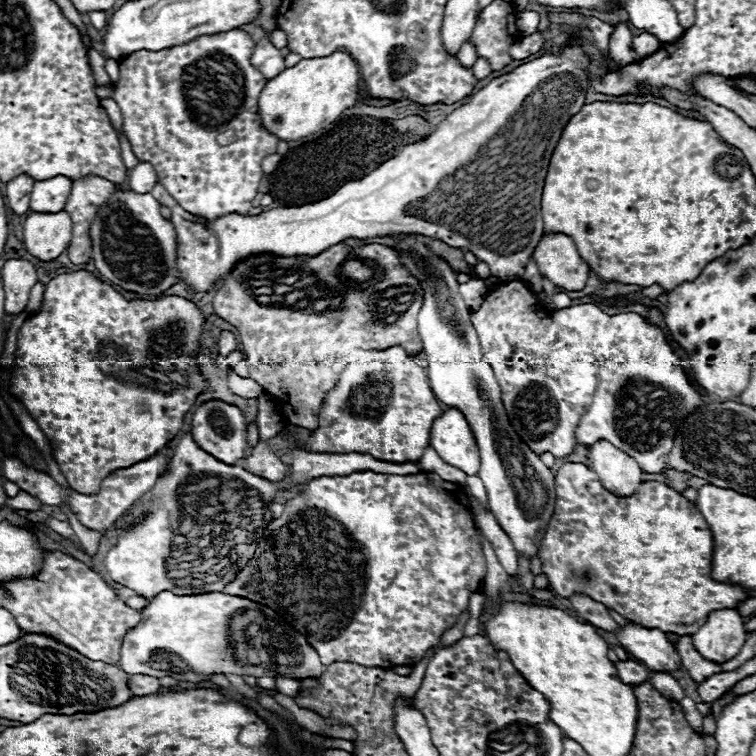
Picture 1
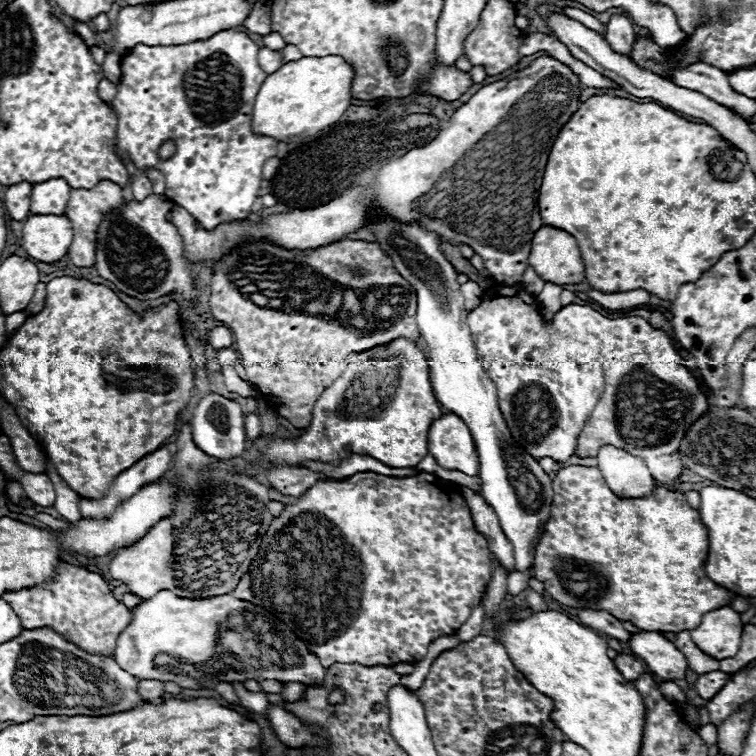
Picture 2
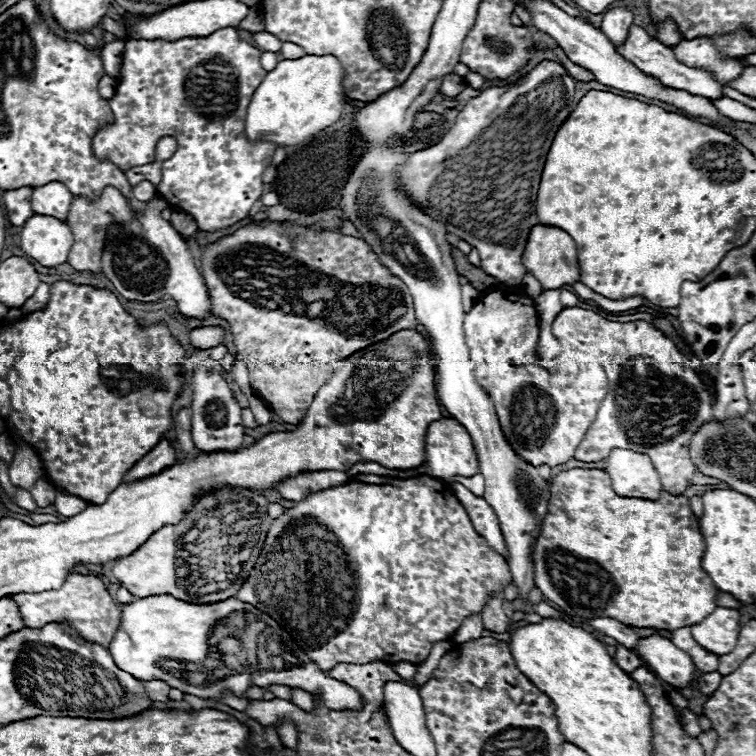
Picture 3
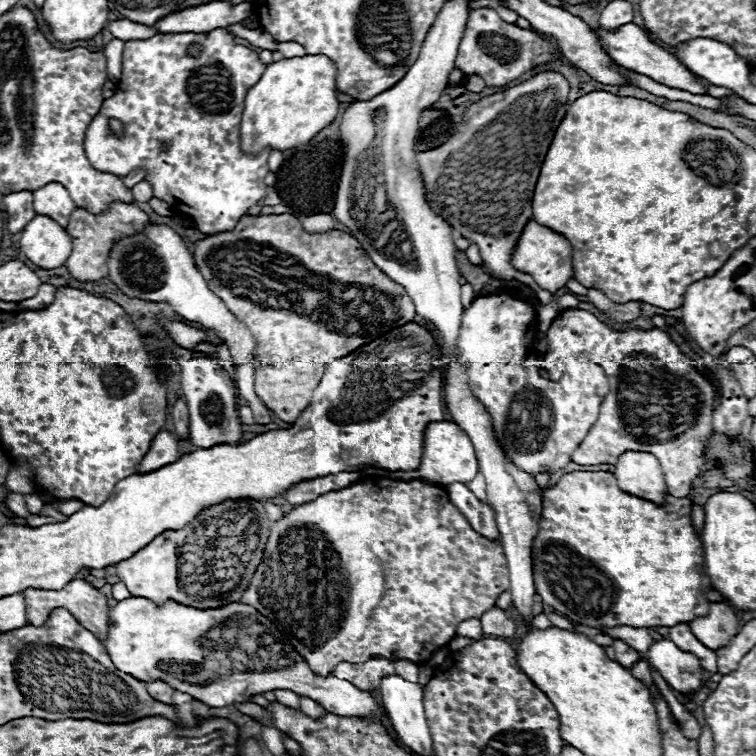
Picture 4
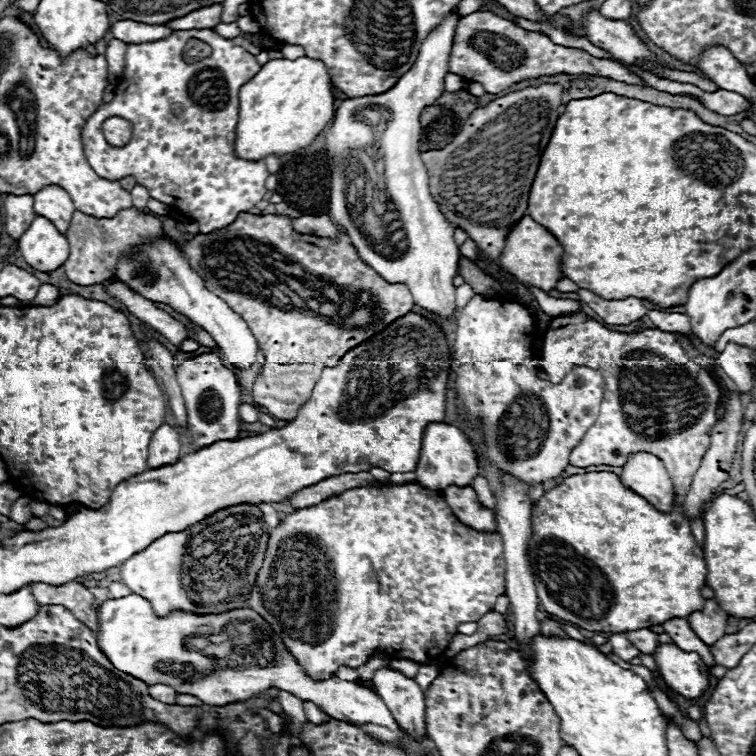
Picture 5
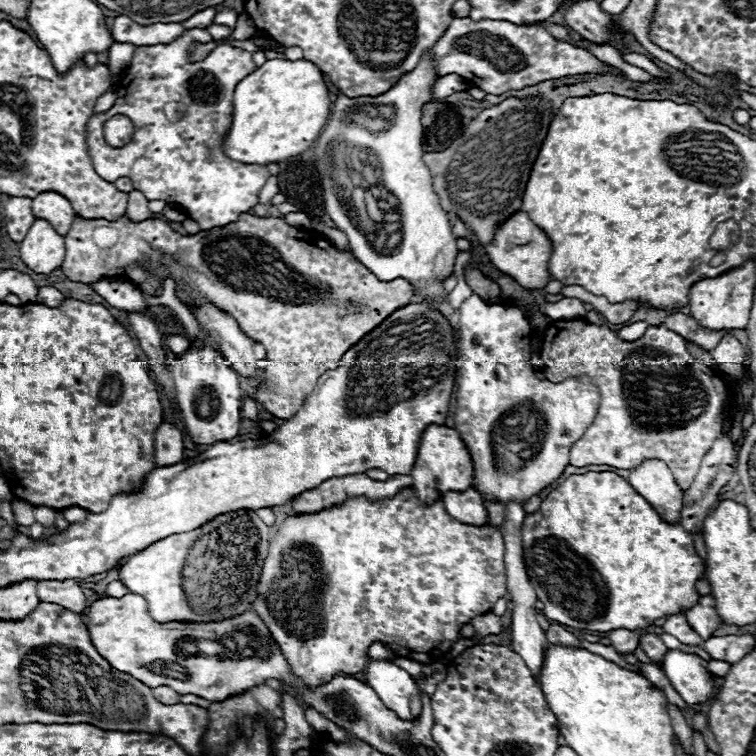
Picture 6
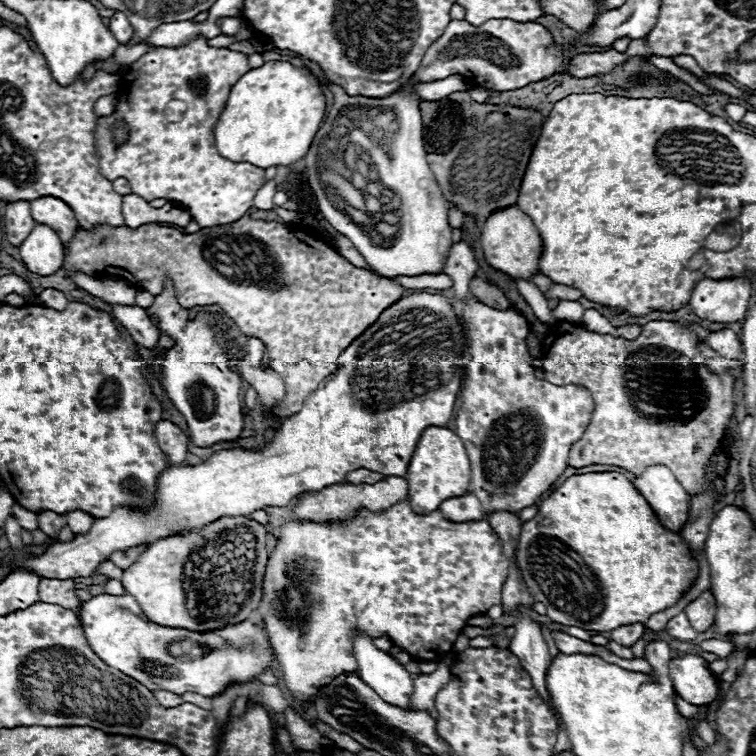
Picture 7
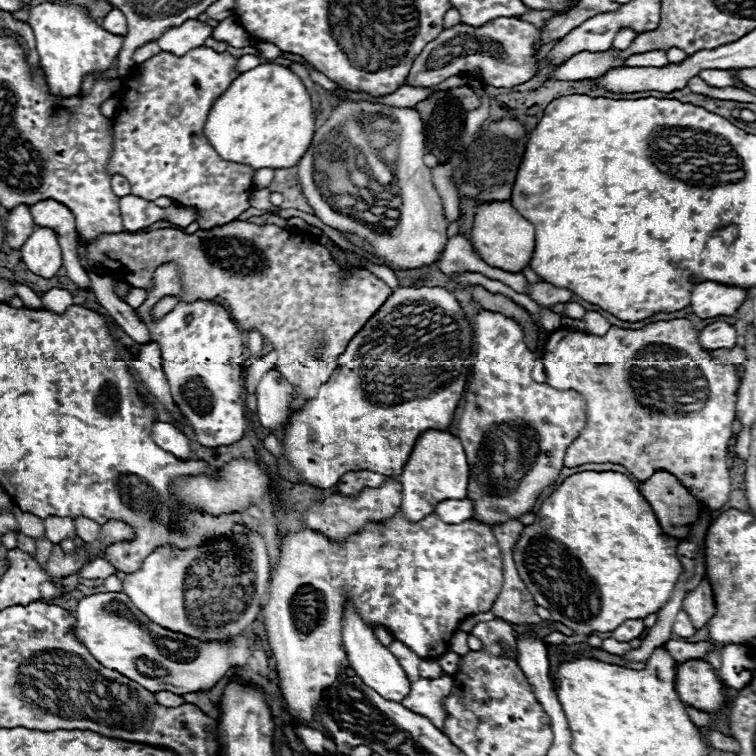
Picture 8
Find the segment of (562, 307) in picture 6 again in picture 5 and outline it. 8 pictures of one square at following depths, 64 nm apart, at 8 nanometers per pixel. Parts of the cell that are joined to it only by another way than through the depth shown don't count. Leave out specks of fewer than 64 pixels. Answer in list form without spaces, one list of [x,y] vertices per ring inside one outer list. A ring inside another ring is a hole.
[[[533,286],[530,287],[530,290],[536,298],[540,308],[546,312],[548,316],[552,316],[552,318],[556,318],[556,316],[576,314],[576,312],[582,310],[578,300],[560,300],[560,298],[553,298],[549,296],[547,292],[538,290],[538,288]],[[542,300],[544,300],[544,302],[542,302]]]

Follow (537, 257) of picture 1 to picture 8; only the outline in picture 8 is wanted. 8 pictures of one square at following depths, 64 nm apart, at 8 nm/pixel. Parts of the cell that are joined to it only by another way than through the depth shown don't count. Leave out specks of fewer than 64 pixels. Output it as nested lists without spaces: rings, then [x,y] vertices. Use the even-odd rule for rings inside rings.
[[[486,202],[486,206],[478,206],[476,210],[474,226],[470,232],[470,246],[488,266],[520,272],[524,266],[528,266],[534,252],[534,226],[508,202]]]

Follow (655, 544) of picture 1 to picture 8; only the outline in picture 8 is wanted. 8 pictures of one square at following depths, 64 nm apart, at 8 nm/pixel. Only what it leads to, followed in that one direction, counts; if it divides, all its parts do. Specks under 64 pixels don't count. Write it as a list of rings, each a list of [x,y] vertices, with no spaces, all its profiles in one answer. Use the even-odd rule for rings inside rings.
[[[586,470],[586,472],[578,472],[578,474],[572,474],[568,476],[556,492],[552,492],[540,506],[538,514],[536,514],[536,524],[534,526],[542,526],[542,530],[524,530],[522,532],[522,538],[520,542],[516,544],[516,550],[514,550],[514,560],[516,560],[516,566],[518,566],[518,572],[520,572],[520,578],[524,580],[526,588],[530,590],[530,594],[534,596],[534,602],[546,610],[550,610],[552,614],[552,620],[556,622],[562,622],[566,624],[570,630],[578,632],[578,634],[592,634],[592,632],[612,632],[616,630],[624,620],[630,620],[630,618],[646,618],[648,614],[654,614],[658,612],[658,608],[670,598],[676,582],[678,582],[678,576],[684,572],[680,560],[678,560],[678,540],[668,536],[662,528],[660,528],[660,522],[654,514],[654,510],[650,508],[650,504],[646,502],[646,498],[640,494],[638,486],[622,472],[594,472],[594,470]]]

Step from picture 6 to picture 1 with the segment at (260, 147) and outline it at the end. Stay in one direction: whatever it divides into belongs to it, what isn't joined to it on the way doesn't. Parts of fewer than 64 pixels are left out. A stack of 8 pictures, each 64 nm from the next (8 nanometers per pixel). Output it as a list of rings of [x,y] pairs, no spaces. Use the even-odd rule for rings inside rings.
[[[334,52],[324,58],[302,58],[296,66],[284,68],[276,78],[268,80],[262,88],[258,98],[260,122],[270,134],[284,142],[314,134],[358,102],[358,82],[358,64],[346,52]]]

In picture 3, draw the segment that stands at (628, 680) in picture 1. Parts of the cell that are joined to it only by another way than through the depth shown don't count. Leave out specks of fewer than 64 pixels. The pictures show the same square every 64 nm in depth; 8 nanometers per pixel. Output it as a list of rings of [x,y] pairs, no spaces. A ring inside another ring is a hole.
[[[622,644],[616,646],[616,656],[614,656],[614,660],[616,660],[616,664],[618,664],[624,672],[628,672],[628,674],[634,672],[638,666],[642,666],[640,656],[638,656],[634,650],[630,650],[630,648],[622,646]]]

